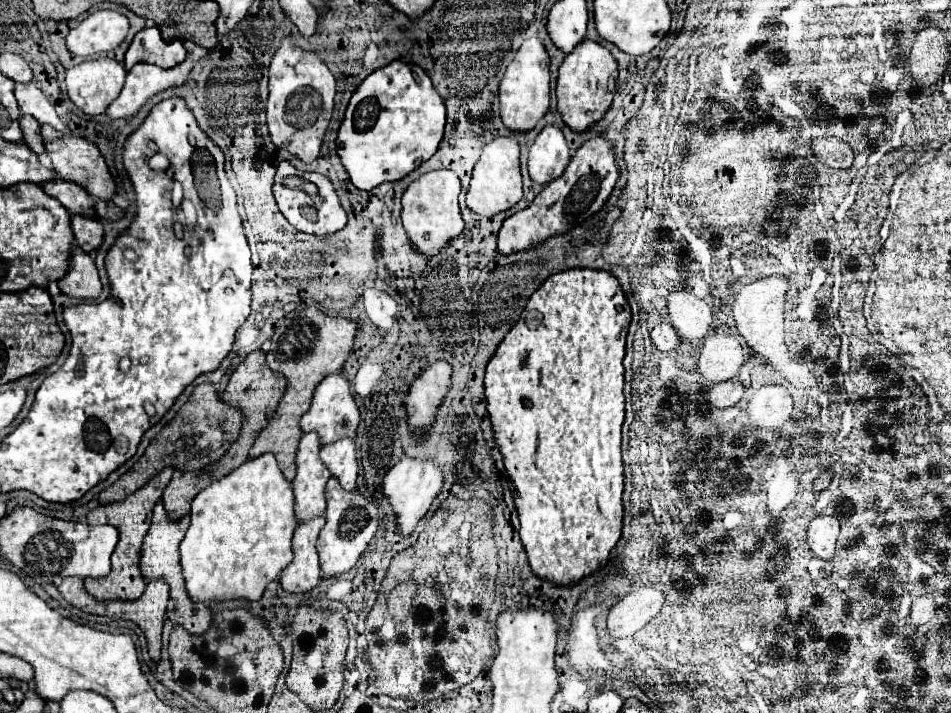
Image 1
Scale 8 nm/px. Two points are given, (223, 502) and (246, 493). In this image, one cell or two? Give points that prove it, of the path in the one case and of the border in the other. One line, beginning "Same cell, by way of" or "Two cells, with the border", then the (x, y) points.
Same cell, by way of (235, 499)

